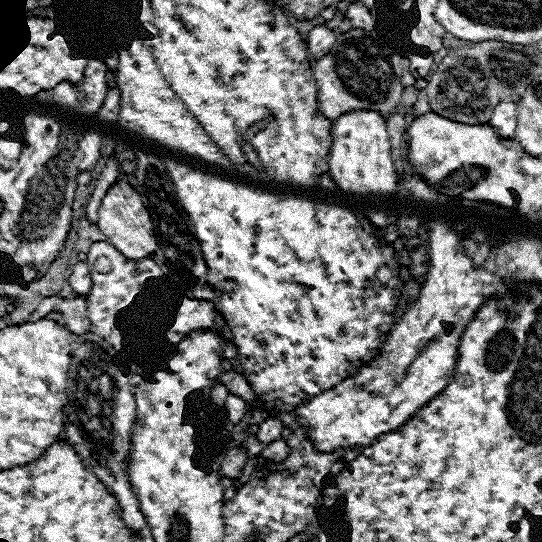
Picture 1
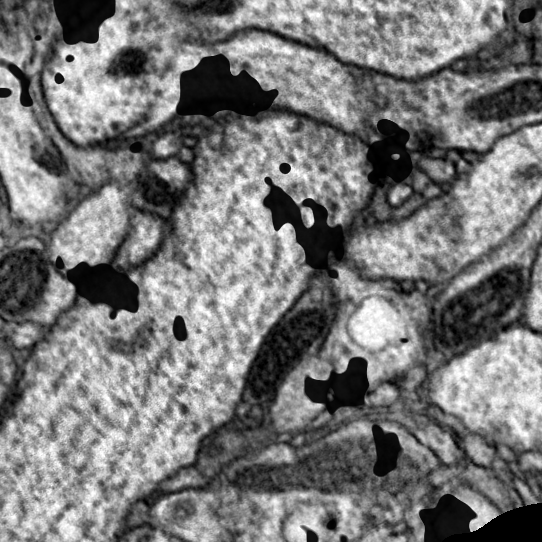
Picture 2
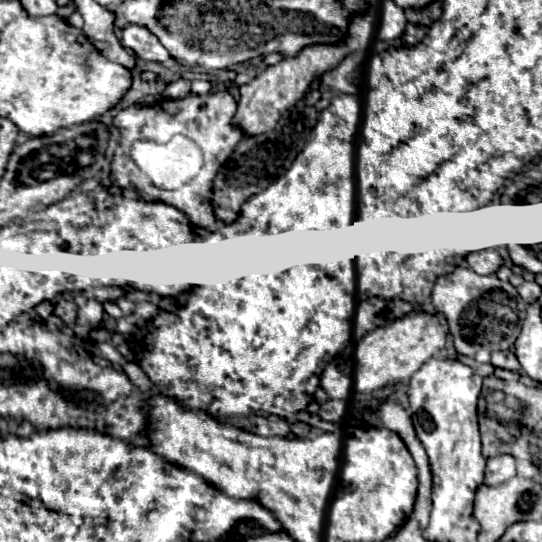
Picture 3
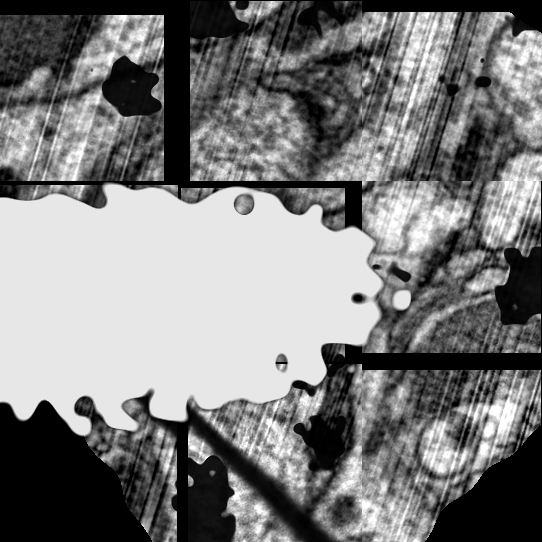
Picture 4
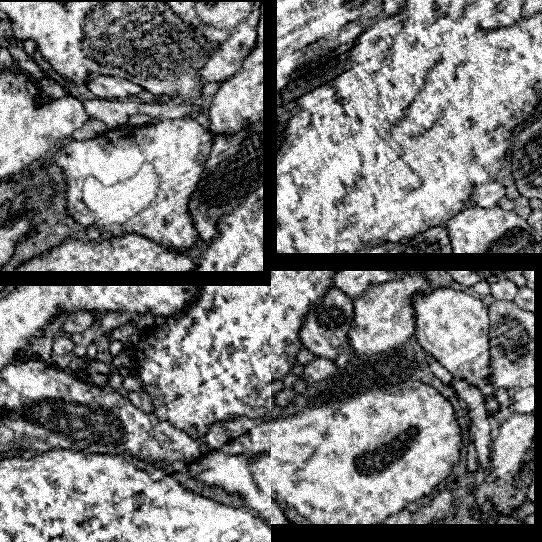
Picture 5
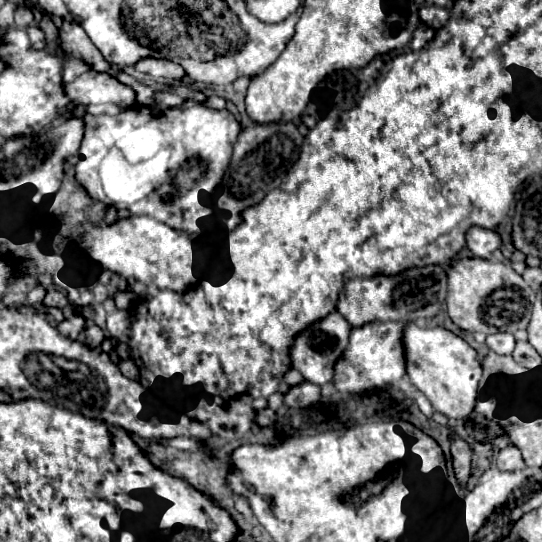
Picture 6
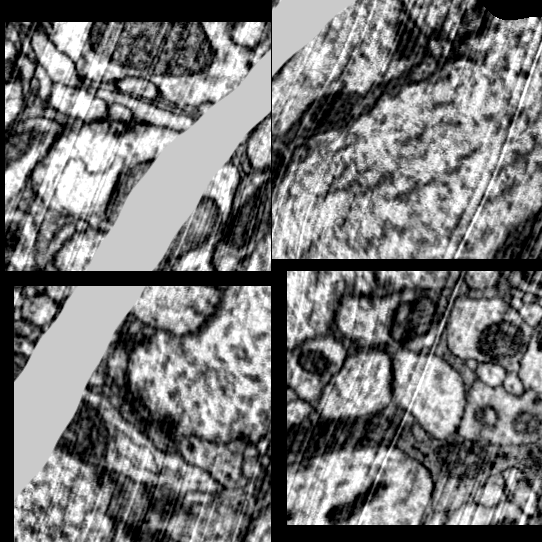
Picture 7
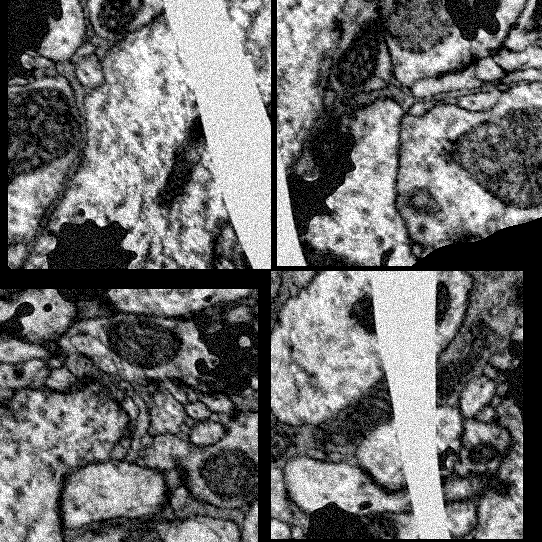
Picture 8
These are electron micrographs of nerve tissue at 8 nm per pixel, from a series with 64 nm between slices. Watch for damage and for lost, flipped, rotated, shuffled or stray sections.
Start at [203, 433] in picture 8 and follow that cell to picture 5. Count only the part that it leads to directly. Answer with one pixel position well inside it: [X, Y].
[78, 322]

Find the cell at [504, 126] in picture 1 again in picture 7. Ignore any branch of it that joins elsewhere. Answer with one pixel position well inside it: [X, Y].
[490, 496]

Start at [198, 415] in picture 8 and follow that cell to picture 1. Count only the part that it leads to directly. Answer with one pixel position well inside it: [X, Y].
[231, 466]

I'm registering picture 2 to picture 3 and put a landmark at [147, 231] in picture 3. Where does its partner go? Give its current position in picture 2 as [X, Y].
[383, 250]

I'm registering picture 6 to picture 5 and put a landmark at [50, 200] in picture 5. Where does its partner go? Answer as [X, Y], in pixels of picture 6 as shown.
[71, 168]

